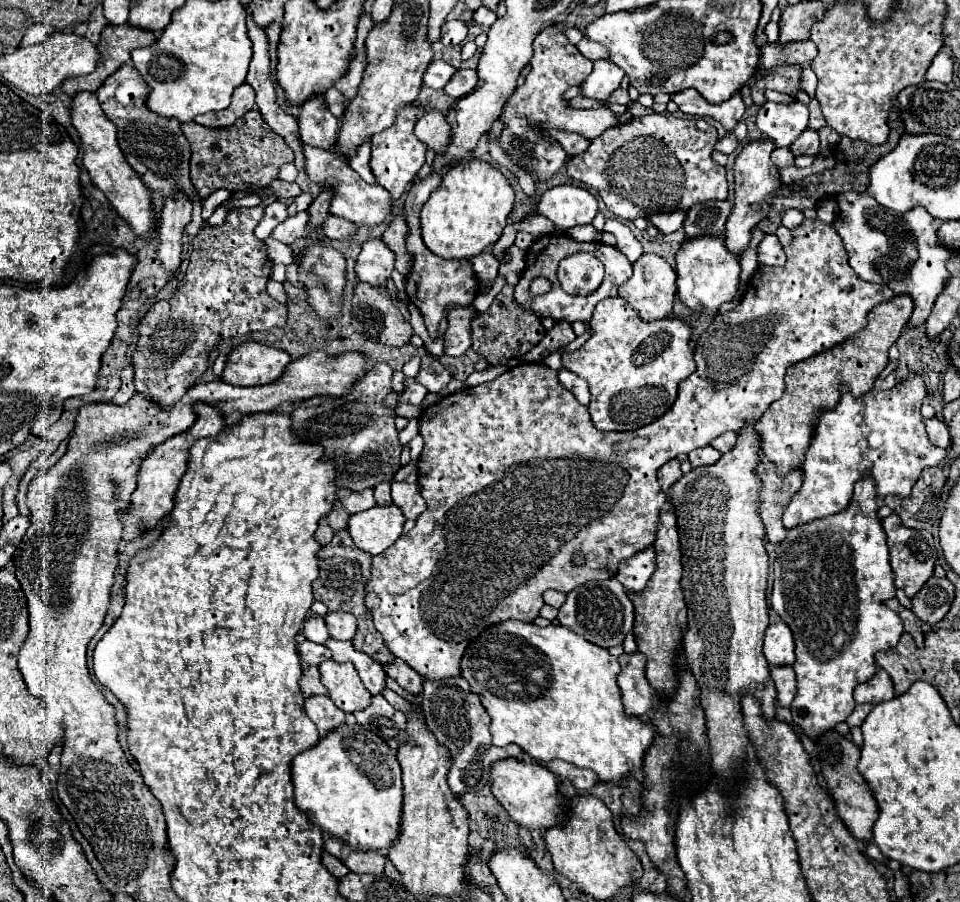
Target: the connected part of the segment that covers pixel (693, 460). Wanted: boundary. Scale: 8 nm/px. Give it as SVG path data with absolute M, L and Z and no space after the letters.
M704 446L704 448L696 448L688 454L688 460L692 464L692 468L698 468L698 466L710 466L710 464L716 464L720 458L720 452L714 450L712 446Z

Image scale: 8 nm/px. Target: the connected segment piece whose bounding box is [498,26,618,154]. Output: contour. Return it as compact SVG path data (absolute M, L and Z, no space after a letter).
M548 26L548 28L544 28L542 34L536 36L534 56L530 60L530 66L532 66L532 70L526 76L524 86L514 90L514 94L506 102L502 116L500 116L500 120L506 124L506 128L498 140L498 144L502 146L504 152L520 154L520 152L514 152L510 146L514 136L522 136L528 142L534 142L538 138L552 140L546 134L546 128L576 132L576 134L592 140L592 138L600 136L604 130L618 124L616 114L608 108L604 108L604 110L572 110L568 106L568 102L562 100L562 94L570 86L580 86L582 80L592 72L592 62L588 58L584 58L574 44L568 42L568 38L562 34L562 30L558 26Z

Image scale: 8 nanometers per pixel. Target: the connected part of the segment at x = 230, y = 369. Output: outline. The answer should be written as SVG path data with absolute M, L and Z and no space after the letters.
M244 342L226 356L226 368L222 380L234 386L260 386L274 382L288 366L290 356L284 350Z

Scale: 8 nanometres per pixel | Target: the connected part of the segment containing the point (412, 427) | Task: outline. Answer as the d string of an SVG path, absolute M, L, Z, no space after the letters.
M412 419L408 422L407 426L402 431L399 432L398 437L402 447L408 444L410 440L414 438L414 436L419 434L418 426L419 426L419 419Z

